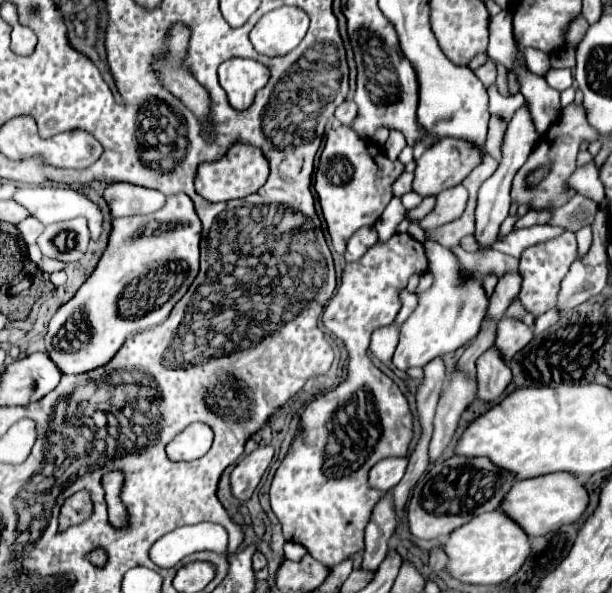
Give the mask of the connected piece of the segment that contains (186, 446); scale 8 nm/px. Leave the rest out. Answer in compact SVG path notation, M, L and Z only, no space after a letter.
M192 423L188 425L170 445L168 445L168 457L172 461L192 461L202 457L210 445L212 445L214 433L206 423Z

